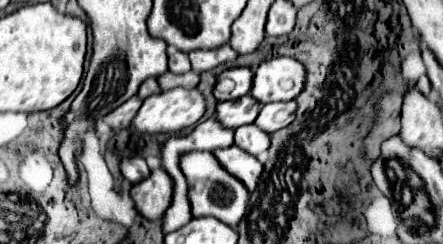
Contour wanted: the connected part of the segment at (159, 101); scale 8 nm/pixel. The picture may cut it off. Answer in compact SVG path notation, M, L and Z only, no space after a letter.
M174 88L148 96L136 112L132 126L148 134L180 132L196 124L204 110L204 96L196 88Z

